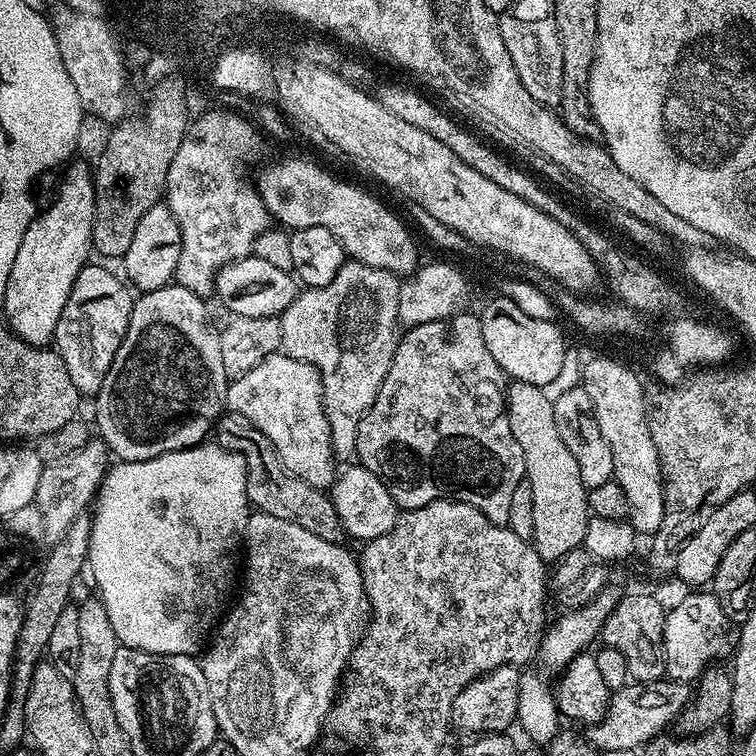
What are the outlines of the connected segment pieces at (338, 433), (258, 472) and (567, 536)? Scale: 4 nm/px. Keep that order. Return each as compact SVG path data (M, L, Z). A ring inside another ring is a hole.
M349 259L334 274L334 282L321 288L304 288L290 302L285 312L281 312L280 348L283 355L295 360L305 360L320 371L320 386L324 393L324 413L330 422L332 450L337 457L356 455L358 426L378 398L378 390L392 365L398 343L398 298L401 281L393 272Z
M225 411L214 425L214 440L221 448L231 448L244 459L248 471L248 502L255 511L274 514L274 518L286 518L286 522L294 522L302 526L302 530L310 530L310 534L318 534L318 538L331 544L345 543L346 533L331 499L321 489L310 486L310 482L291 472L280 461L270 438L255 428L250 418Z
M512 380L506 388L506 411L510 418L510 430L514 438L518 438L518 446L522 446L524 474L530 482L530 495L534 498L534 534L531 543L545 562L557 562L568 552L583 545L590 513L588 489L582 482L578 461L574 454L570 454L566 442L562 442L562 434L558 434L558 422L554 422L553 397L544 392L547 391L541 385Z

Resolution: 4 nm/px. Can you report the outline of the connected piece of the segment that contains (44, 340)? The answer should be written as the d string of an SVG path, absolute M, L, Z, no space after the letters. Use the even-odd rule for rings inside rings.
M72 168L58 184L55 200L36 219L28 221L22 246L14 254L10 278L2 293L4 316L9 328L27 344L44 346L56 335L58 318L70 298L74 278L89 263L92 247L92 226L96 218L96 185L91 171Z

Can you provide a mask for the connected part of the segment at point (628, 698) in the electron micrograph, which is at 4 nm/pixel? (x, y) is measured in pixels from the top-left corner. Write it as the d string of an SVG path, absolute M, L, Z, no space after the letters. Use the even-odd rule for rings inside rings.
M662 679L655 684L633 683L625 686L611 697L608 713L597 724L589 727L587 739L596 750L607 754L610 750L630 750L635 753L643 749L650 740L656 739L665 731L664 728L677 720L688 707L694 696L691 683L683 680Z

